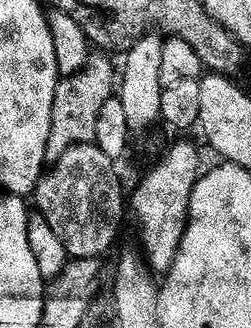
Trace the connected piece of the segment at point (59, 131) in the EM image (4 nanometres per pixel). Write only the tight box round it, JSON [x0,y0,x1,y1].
[47,54,117,157]

